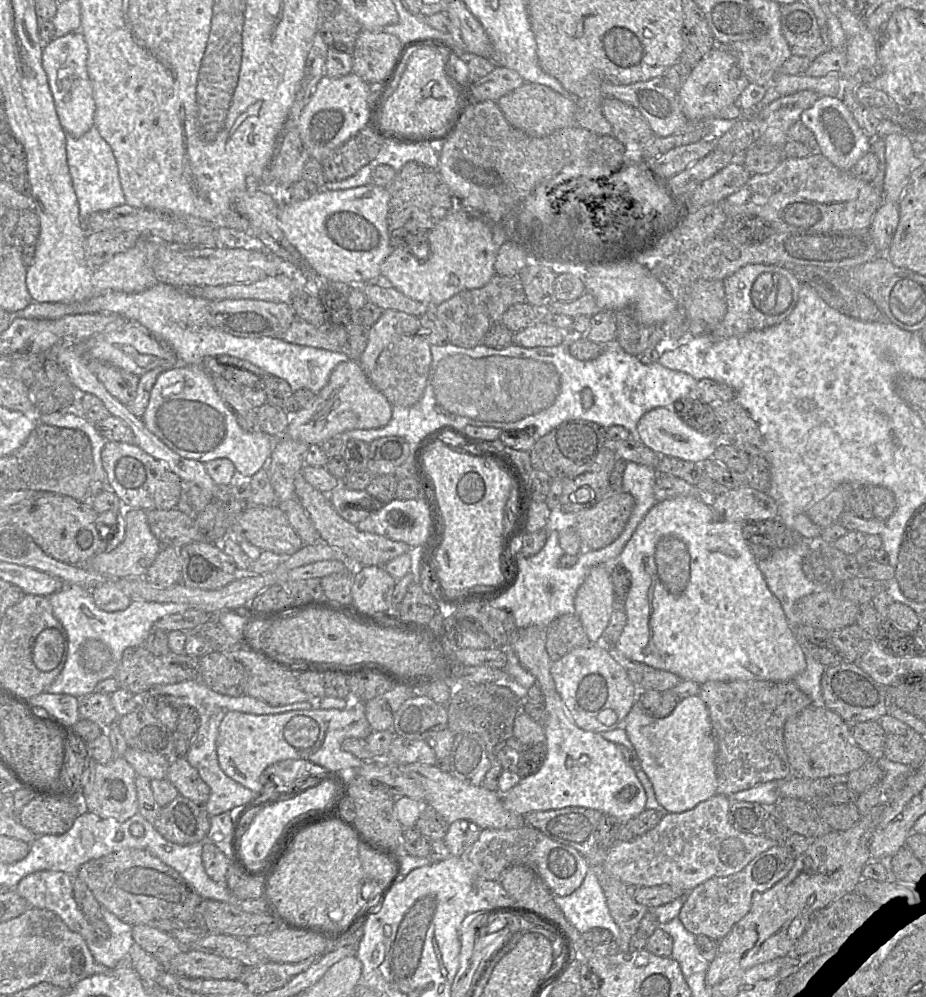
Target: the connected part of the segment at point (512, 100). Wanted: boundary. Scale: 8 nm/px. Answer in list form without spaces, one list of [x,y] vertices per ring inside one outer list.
[[[524,82],[496,102],[506,120],[514,128],[531,136],[547,136],[562,128],[578,126],[575,122],[576,104],[573,98],[563,96],[541,84]]]

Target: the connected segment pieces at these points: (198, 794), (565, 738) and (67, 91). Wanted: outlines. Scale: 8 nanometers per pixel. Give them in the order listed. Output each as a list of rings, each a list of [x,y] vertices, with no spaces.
[[[184,757],[169,758],[166,779],[175,786],[180,796],[204,805],[209,798],[210,789],[197,770]]]
[[[530,626],[516,627],[511,643],[521,666],[535,677],[544,697],[547,754],[536,773],[522,778],[509,792],[501,794],[504,808],[523,816],[566,807],[590,808],[618,819],[639,815],[646,809],[647,796],[636,772],[625,762],[616,744],[607,741],[599,733],[584,731],[575,724],[556,690],[550,672],[553,662],[546,651],[545,642],[545,628]]]
[[[81,31],[54,38],[42,49],[42,67],[47,75],[55,110],[68,136],[79,138],[95,125],[96,104],[87,70],[88,48]]]

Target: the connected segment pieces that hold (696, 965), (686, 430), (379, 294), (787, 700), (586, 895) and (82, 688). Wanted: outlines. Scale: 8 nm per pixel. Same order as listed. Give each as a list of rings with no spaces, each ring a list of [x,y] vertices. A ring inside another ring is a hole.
[[[679,917],[659,928],[668,933],[673,940],[671,957],[676,960],[681,968],[684,978],[698,972],[705,972],[710,963],[699,953],[696,946],[696,936],[689,932],[681,923]]]
[[[657,407],[646,412],[638,421],[637,424],[638,438],[649,449],[661,456],[670,456],[691,461],[695,463],[702,463],[705,460],[712,458],[717,446],[717,436],[710,436],[703,434],[690,426],[688,426],[680,416],[673,410],[672,407]]]
[[[357,283],[349,284],[347,288],[359,288],[367,301],[373,302],[382,310],[394,309],[419,317],[430,308],[434,308],[405,296],[391,285]]]
[[[793,680],[708,681],[701,684],[697,696],[708,708],[716,741],[716,794],[728,796],[760,783],[781,780],[793,774],[784,747],[784,725],[789,717],[813,704],[809,696],[802,692]]]
[[[588,870],[582,884],[568,896],[553,895],[565,918],[580,933],[593,928],[608,929],[613,940],[619,937],[619,927],[608,909],[606,898],[597,879],[597,870]]]
[[[64,584],[57,592],[44,597],[50,602],[54,617],[64,627],[68,636],[68,653],[63,669],[45,692],[68,694],[76,698],[90,695],[99,682],[113,677],[124,650],[143,646],[158,620],[169,615],[183,613],[189,609],[184,604],[132,601],[125,610],[105,612],[95,605],[91,590],[75,584]]]

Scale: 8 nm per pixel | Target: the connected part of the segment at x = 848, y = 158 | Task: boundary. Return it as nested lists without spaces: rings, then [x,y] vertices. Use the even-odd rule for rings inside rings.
[[[820,96],[810,108],[801,113],[799,121],[814,134],[820,153],[840,170],[851,172],[857,161],[871,151],[871,139],[859,127],[852,111],[838,97]]]

